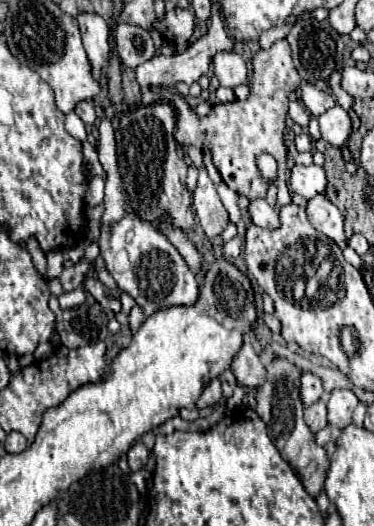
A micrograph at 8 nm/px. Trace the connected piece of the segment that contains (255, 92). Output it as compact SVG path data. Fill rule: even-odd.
M277 41L271 49L261 49L259 53L255 53L253 57L253 75L249 81L249 97L245 101L237 99L231 103L219 103L215 107L211 107L209 115L205 117L197 117L195 111L187 105L187 101L171 91L171 89L163 89L163 87L153 87L149 93L143 95L143 105L151 105L151 103L159 103L165 101L175 109L175 139L179 143L189 143L201 149L209 149L215 167L219 169L223 181L237 193L245 195L247 199L257 199L257 197L265 197L267 193L267 183L263 181L263 177L259 175L259 169L255 165L255 157L259 153L271 153L277 159L279 165L279 173L277 173L277 185L281 187L281 205L287 205L291 201L291 195L285 191L287 179L289 179L289 169L287 169L287 147L283 141L283 133L287 131L287 95L293 93L299 83L301 77L297 73L297 69L293 67L291 61L291 51L289 51L289 43Z

